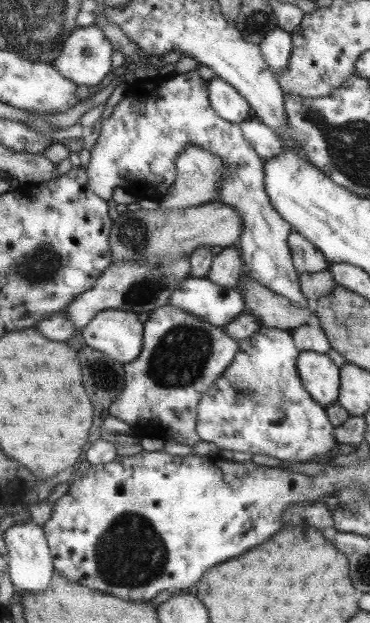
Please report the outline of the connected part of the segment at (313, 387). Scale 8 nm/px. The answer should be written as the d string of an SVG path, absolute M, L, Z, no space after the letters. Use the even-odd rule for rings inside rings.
M299 352L296 370L302 385L319 406L335 404L337 388L340 388L340 378L337 378L340 368L327 358L327 353Z

